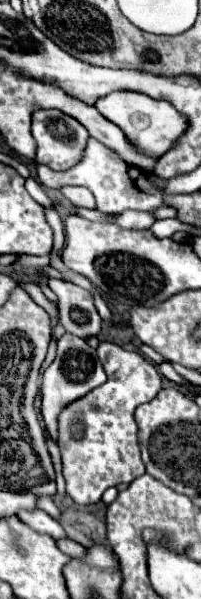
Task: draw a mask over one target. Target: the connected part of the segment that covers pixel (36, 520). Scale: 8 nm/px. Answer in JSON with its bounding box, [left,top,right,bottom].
[18,511,66,539]

